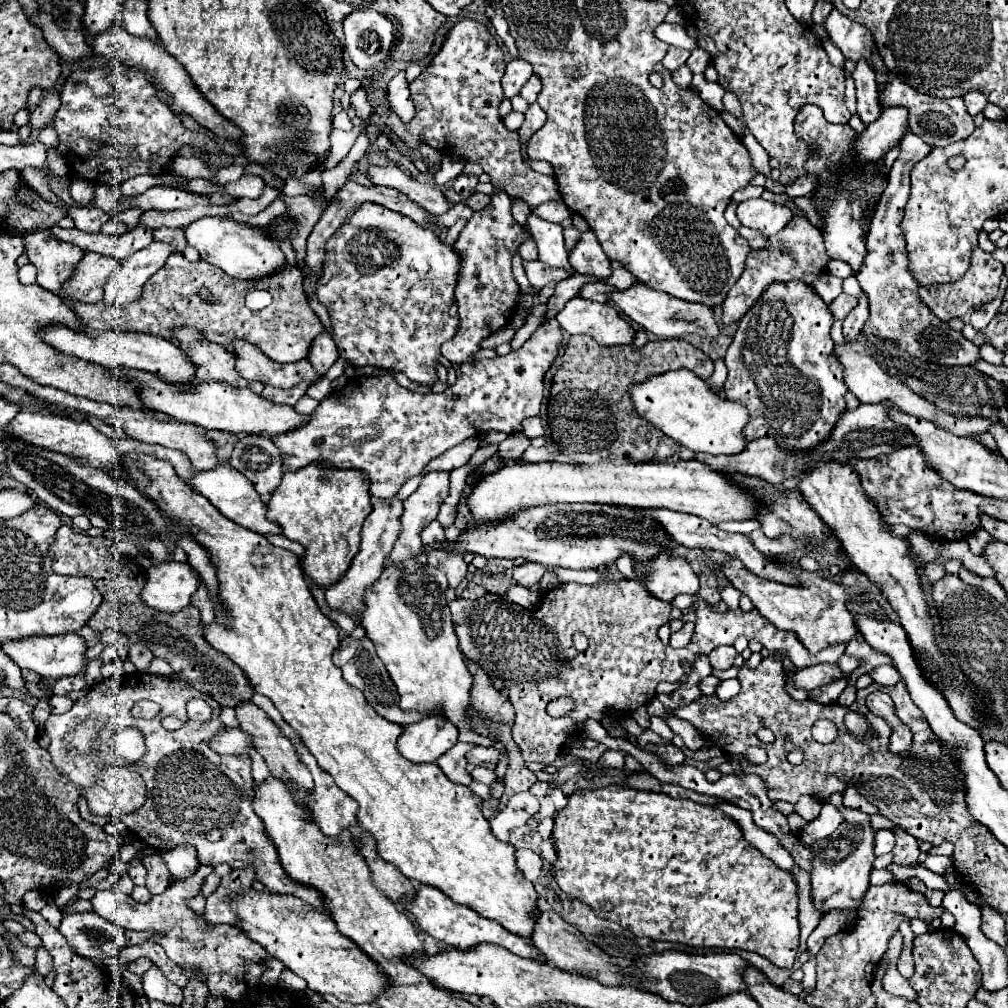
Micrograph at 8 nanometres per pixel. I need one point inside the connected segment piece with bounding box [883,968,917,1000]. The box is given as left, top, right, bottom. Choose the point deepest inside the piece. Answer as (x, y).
(894, 983)

